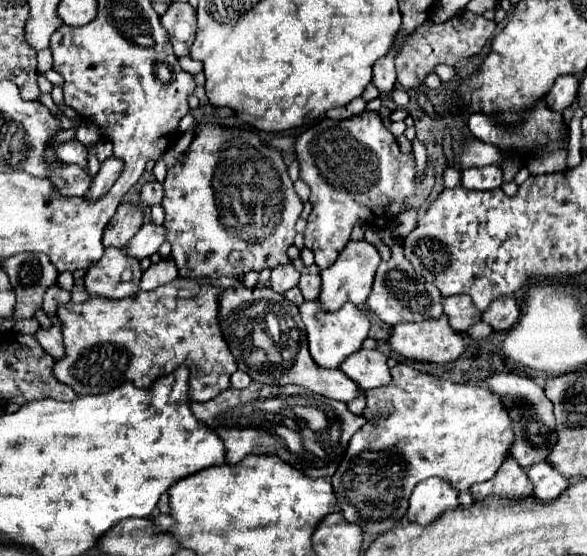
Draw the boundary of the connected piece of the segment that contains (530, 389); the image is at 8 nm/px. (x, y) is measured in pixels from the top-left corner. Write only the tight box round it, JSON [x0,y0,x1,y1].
[488,374,554,470]

